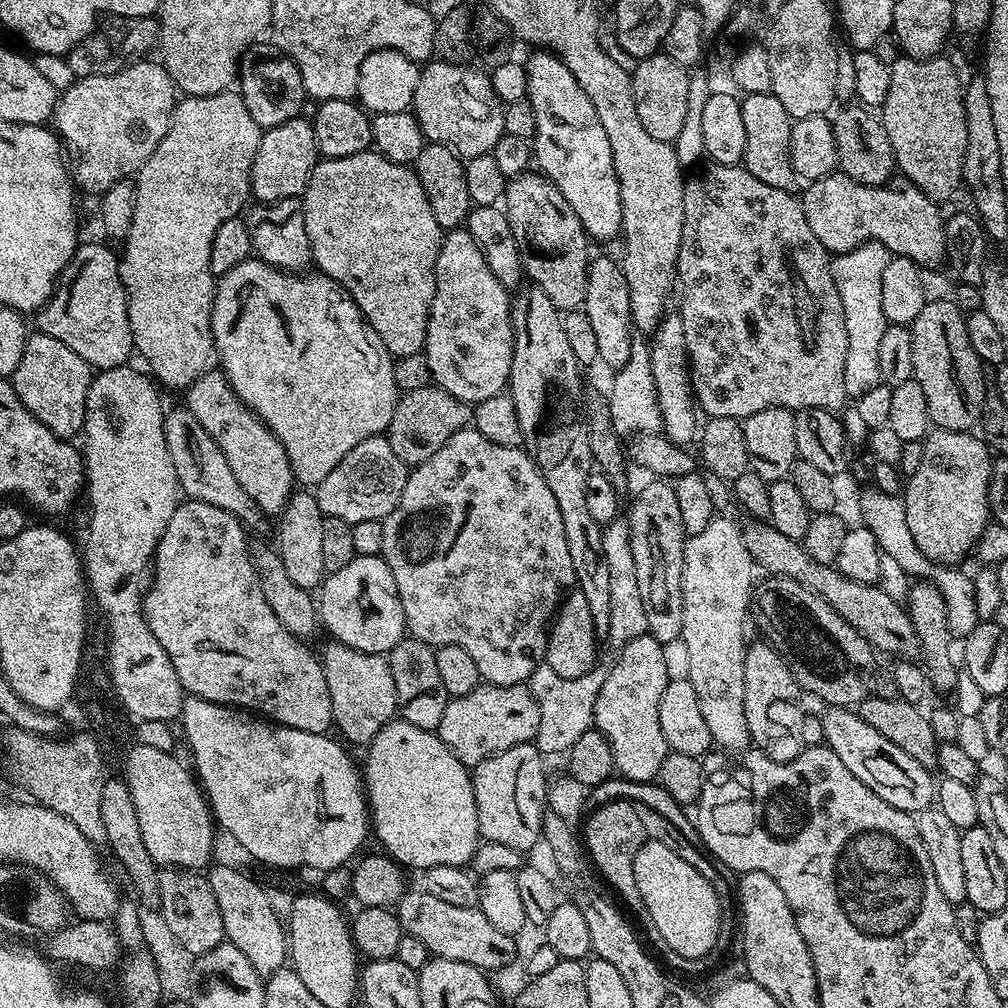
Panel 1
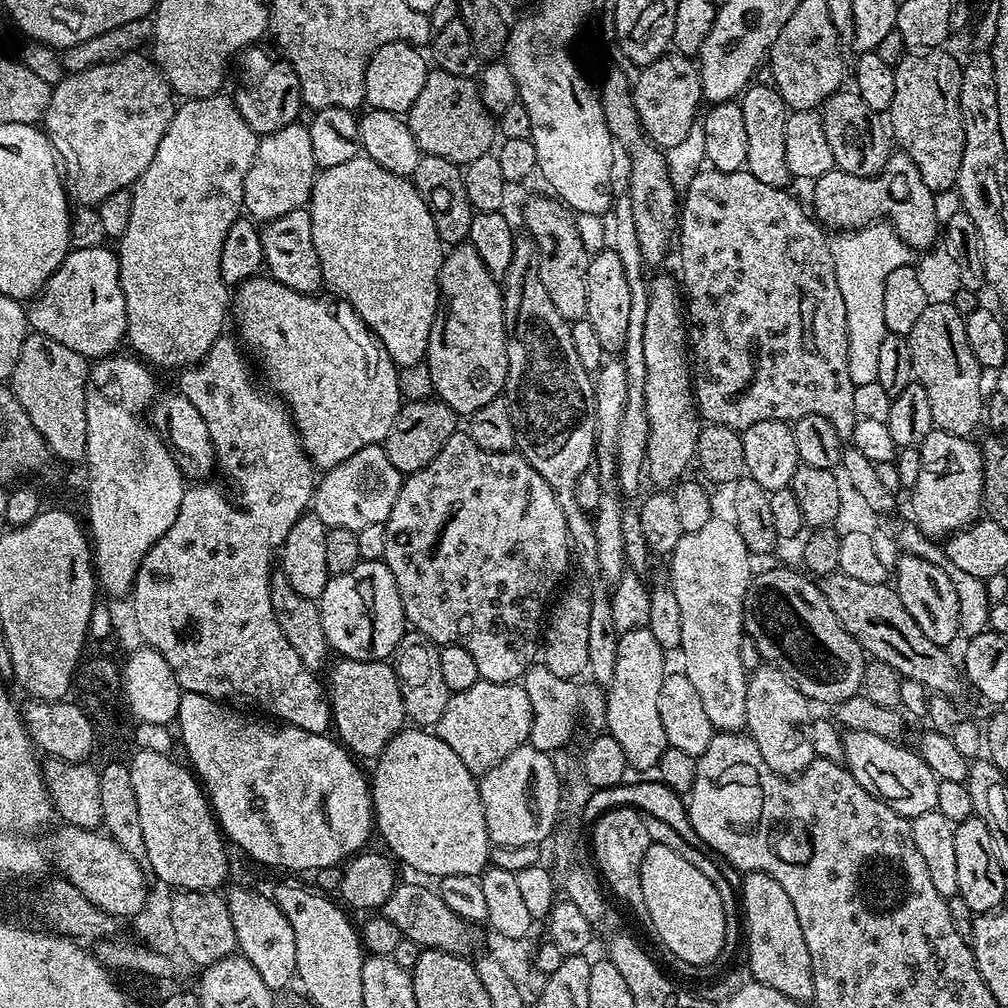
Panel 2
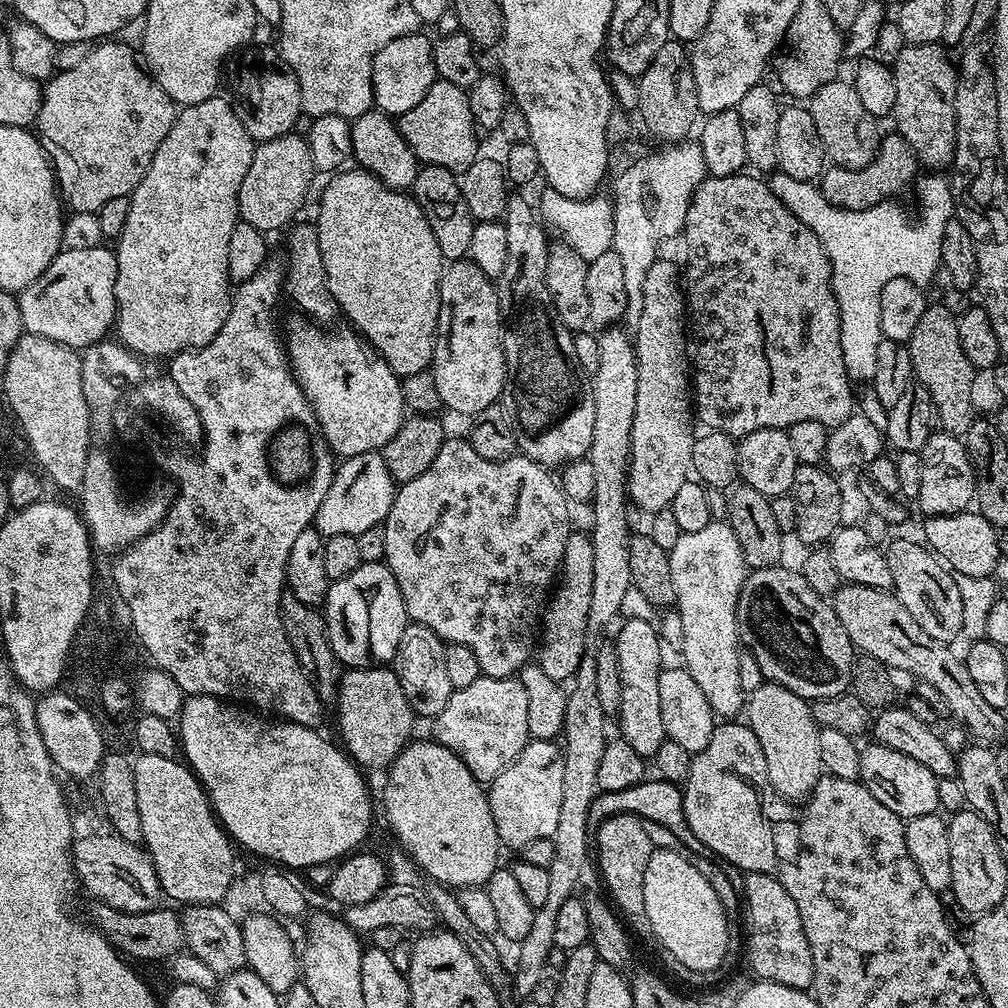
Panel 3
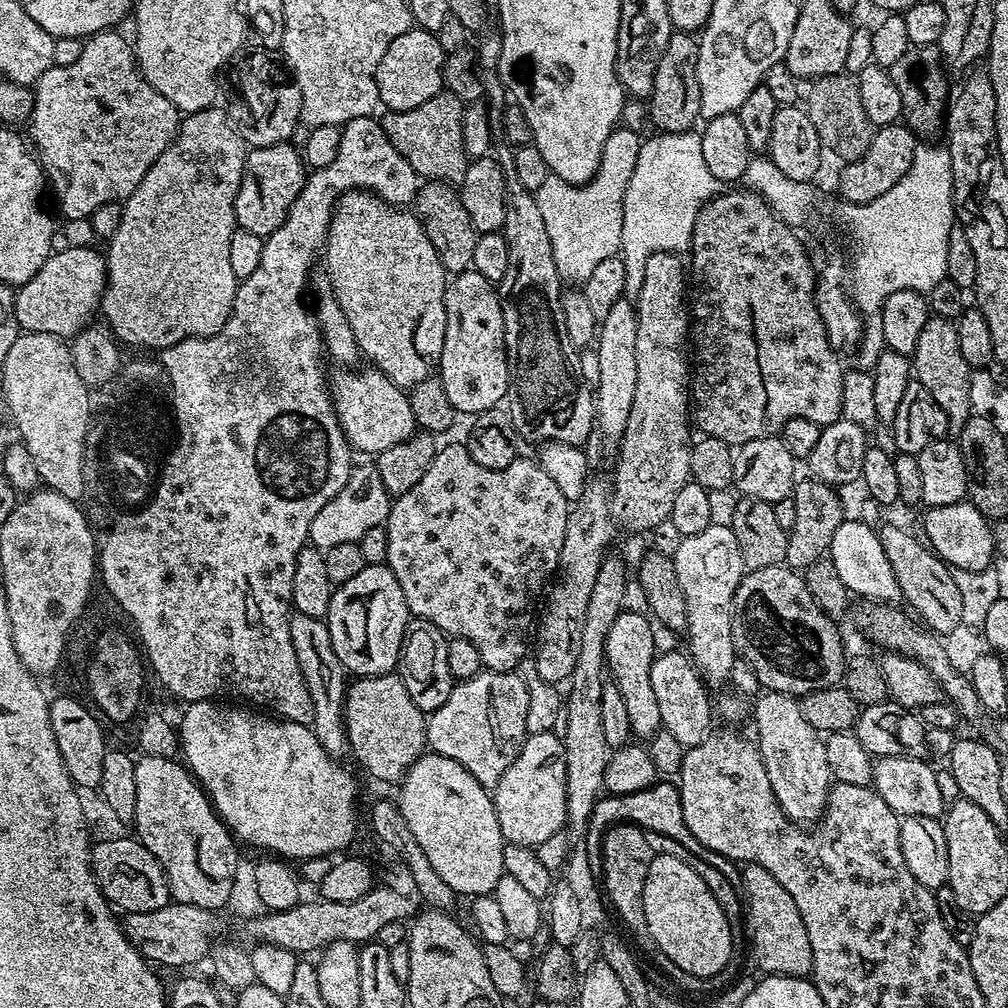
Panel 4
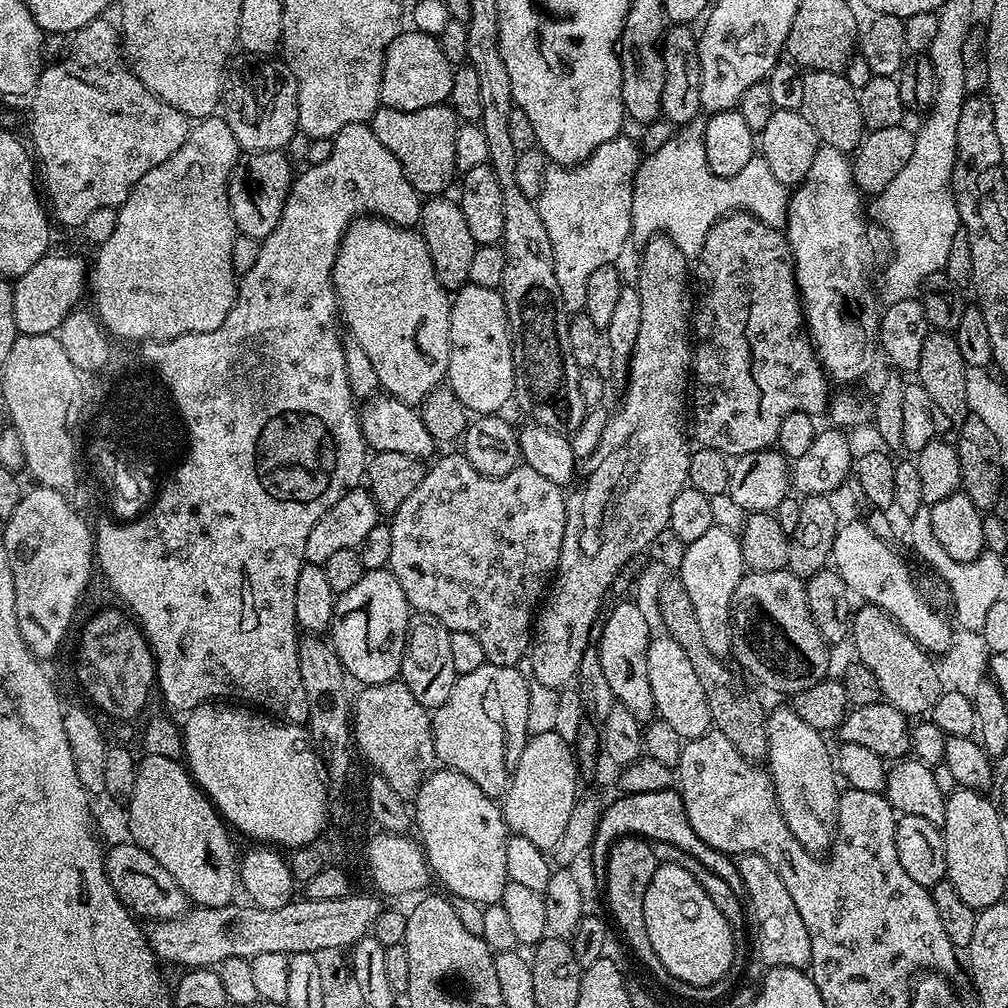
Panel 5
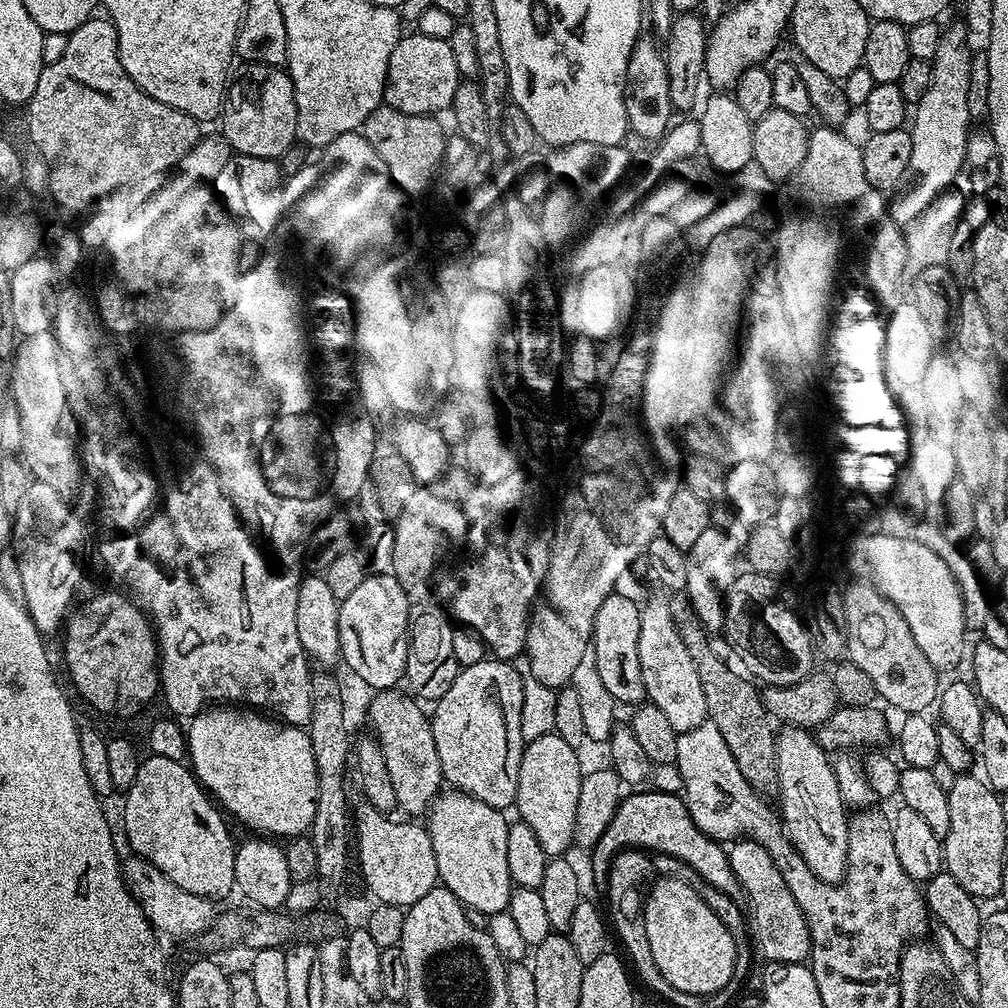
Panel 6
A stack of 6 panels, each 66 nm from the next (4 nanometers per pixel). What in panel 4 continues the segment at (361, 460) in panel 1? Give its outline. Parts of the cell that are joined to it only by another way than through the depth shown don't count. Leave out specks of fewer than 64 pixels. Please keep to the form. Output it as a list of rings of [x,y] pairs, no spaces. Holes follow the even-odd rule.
[[[357,463],[342,490],[338,490],[338,494],[330,498],[322,510],[318,510],[314,522],[310,522],[308,538],[311,547],[323,550],[330,546],[342,546],[342,542],[357,543],[366,530],[374,530],[374,526],[387,521],[389,507],[390,497],[386,486],[382,486],[382,478],[378,478],[375,463]]]

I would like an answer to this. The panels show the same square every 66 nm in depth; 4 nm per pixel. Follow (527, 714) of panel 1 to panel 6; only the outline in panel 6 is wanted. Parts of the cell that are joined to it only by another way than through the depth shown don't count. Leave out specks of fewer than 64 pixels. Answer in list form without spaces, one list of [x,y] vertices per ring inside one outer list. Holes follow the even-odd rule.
[[[486,658],[482,662],[474,662],[474,666],[461,668],[450,690],[446,690],[446,694],[435,701],[433,708],[436,709],[430,712],[434,747],[438,749],[438,762],[442,766],[445,781],[455,791],[478,798],[478,802],[486,802],[486,806],[491,808],[508,810],[516,802],[518,770],[526,743],[522,738],[523,685],[524,677],[515,663]]]

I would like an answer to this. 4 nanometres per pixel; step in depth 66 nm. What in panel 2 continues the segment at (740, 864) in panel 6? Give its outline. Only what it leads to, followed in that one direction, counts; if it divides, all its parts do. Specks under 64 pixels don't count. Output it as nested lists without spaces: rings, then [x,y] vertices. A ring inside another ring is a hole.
[[[749,872],[738,884],[738,903],[742,909],[742,928],[746,933],[746,948],[748,944],[748,961],[746,967],[751,979],[758,984],[765,984],[778,994],[786,994],[786,998],[808,1002],[812,1000],[814,986],[812,985],[812,967],[810,966],[810,950],[806,950],[806,938],[802,938],[802,926],[798,926],[798,910],[794,910],[794,902],[786,895],[786,890],[774,882],[770,874]]]

